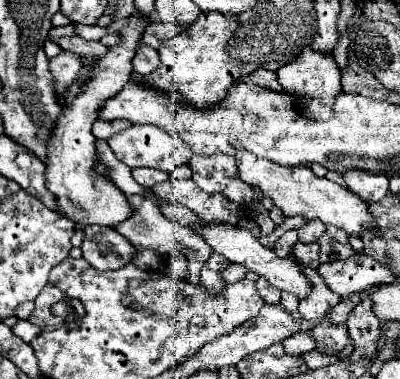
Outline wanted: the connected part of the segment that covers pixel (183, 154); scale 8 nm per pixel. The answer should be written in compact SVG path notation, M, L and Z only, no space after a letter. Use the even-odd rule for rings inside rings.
M130 126L130 128L118 132L116 136L110 136L108 144L110 144L112 152L116 154L116 158L130 168L146 166L146 168L156 168L156 170L164 170L164 172L172 174L178 166L188 164L192 158L192 150L182 138L178 138L166 130L160 130L156 126Z

